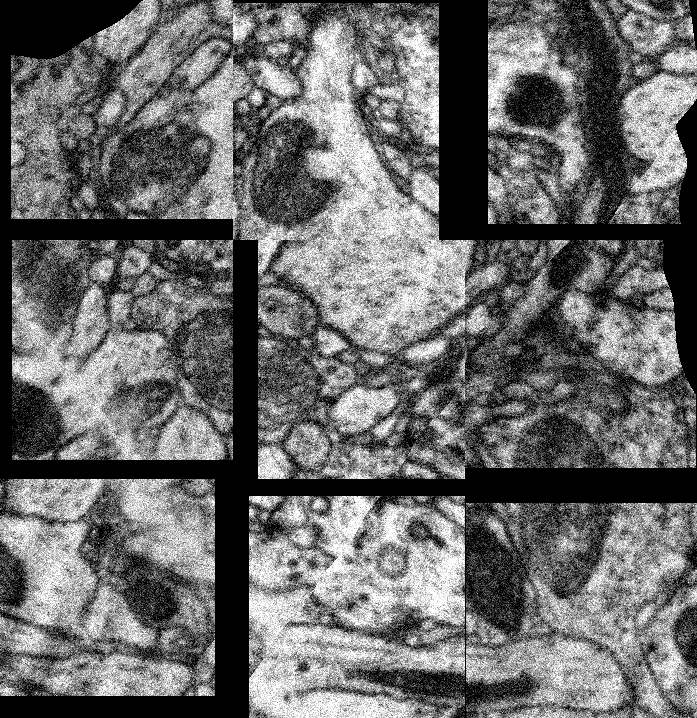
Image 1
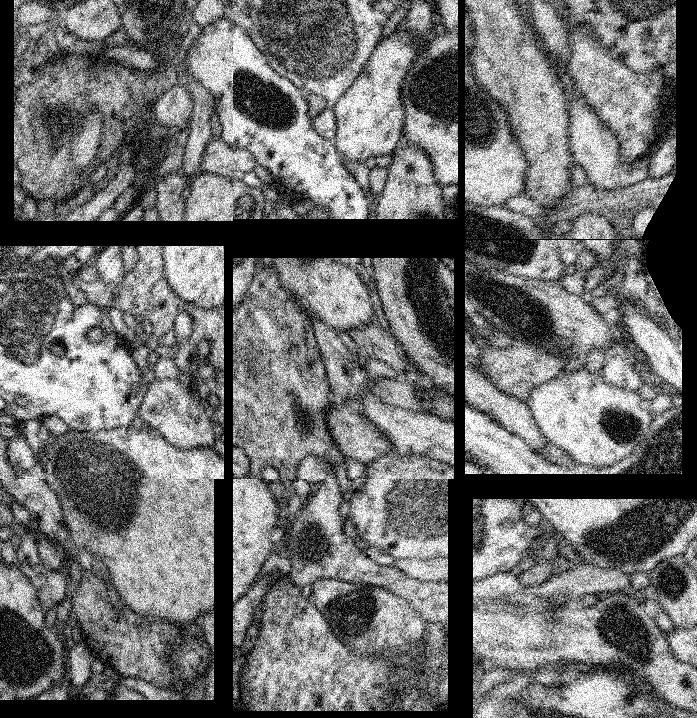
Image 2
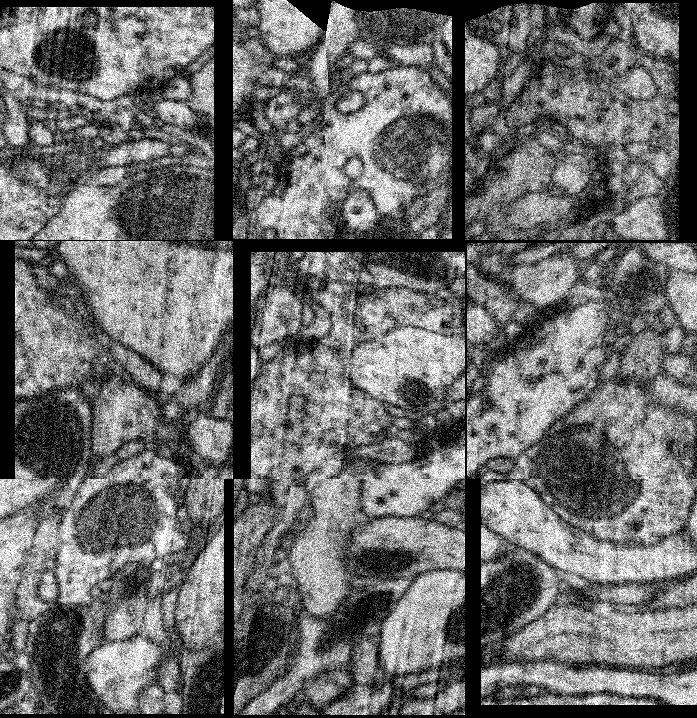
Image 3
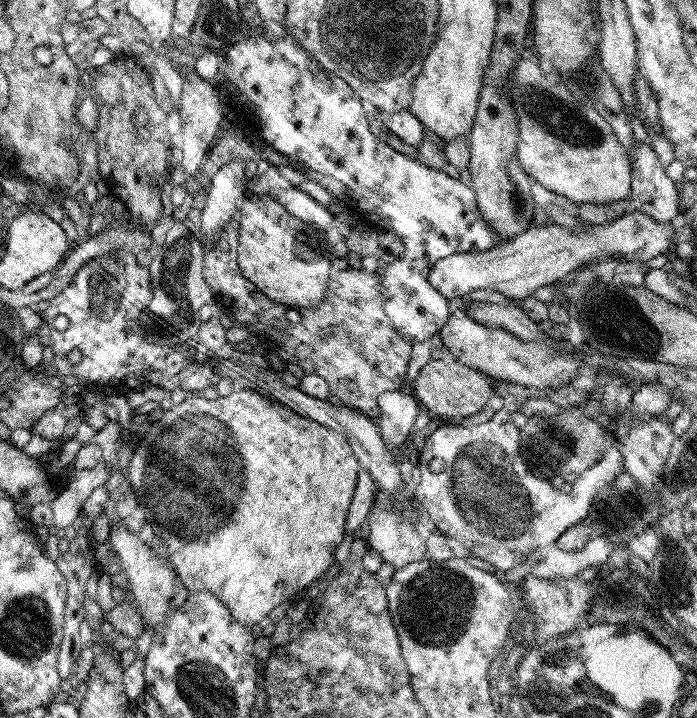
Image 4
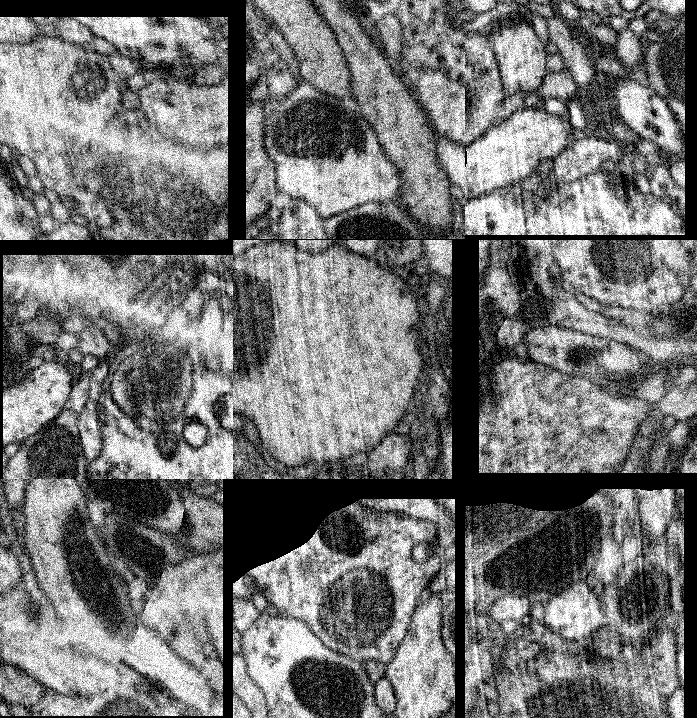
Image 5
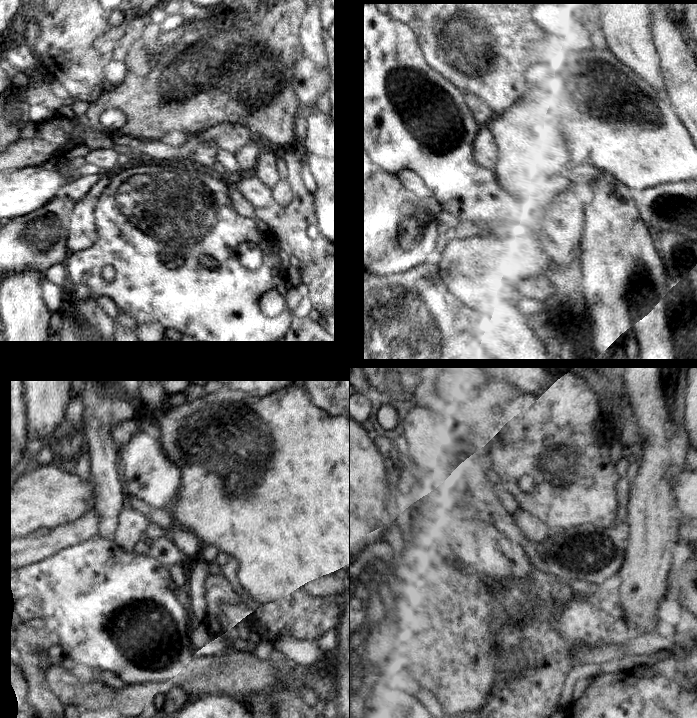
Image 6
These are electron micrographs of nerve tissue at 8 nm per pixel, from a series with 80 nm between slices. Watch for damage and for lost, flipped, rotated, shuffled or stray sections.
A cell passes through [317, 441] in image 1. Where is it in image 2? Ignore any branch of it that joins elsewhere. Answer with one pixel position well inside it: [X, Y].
[358, 438]

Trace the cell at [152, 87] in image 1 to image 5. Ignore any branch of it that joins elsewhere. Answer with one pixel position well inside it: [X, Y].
[49, 466]

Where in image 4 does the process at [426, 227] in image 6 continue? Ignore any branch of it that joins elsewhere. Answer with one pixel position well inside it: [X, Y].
[285, 260]

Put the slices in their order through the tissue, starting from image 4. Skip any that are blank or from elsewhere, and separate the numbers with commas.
4, 3, 2, 5, 6, 1

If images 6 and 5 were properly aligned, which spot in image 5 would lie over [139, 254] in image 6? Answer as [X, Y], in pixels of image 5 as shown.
[144, 450]

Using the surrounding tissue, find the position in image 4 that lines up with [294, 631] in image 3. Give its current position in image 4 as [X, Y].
[592, 274]

